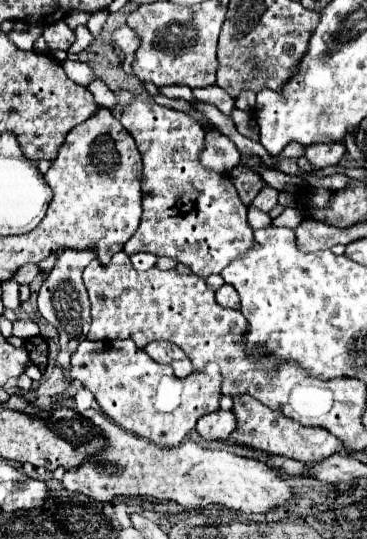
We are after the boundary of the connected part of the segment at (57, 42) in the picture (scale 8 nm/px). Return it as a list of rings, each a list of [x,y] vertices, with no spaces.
[[[58,21],[56,25],[50,25],[44,29],[44,39],[50,47],[50,51],[68,51],[72,47],[72,43],[76,41],[74,37],[74,31],[64,23],[64,21]]]

